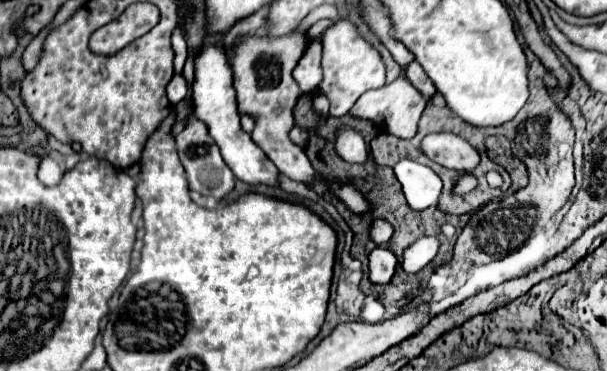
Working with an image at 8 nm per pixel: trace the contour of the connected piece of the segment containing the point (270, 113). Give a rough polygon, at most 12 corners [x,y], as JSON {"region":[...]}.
{"region":[[308,35],[246,37],[232,55],[252,141],[300,183],[320,175],[290,143],[292,79]]}

